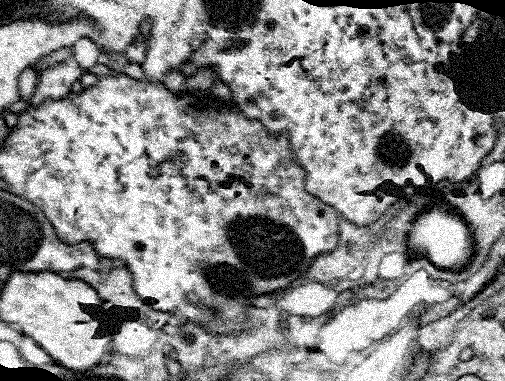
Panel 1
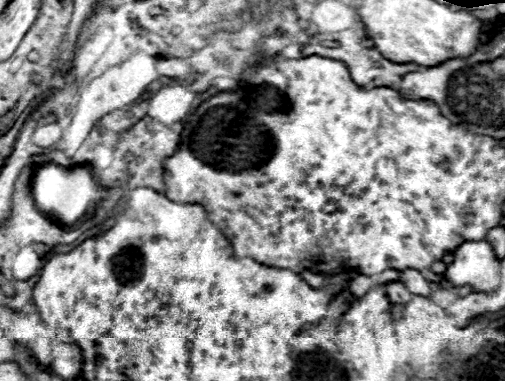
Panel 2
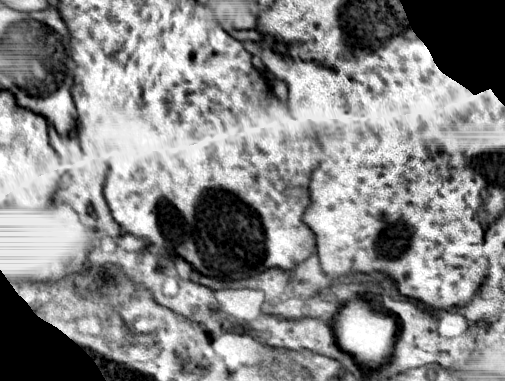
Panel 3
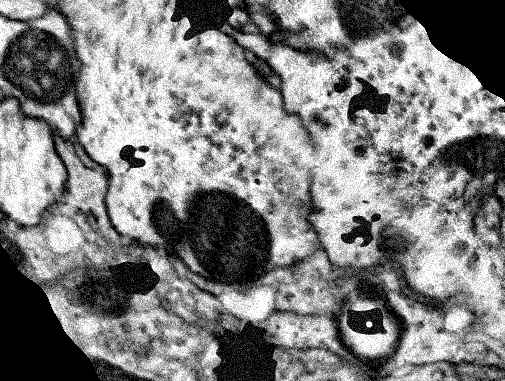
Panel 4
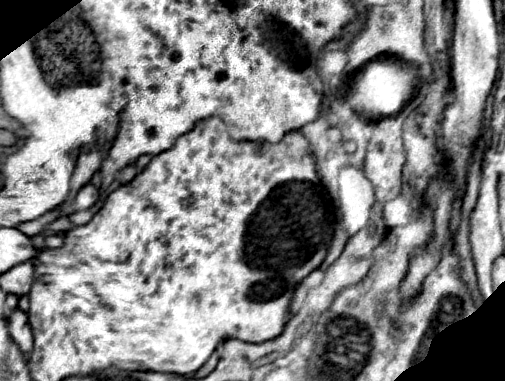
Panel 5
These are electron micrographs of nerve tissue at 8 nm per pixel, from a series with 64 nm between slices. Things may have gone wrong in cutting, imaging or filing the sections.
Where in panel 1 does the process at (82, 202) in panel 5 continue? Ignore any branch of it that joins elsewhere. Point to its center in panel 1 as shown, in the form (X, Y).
(135, 52)

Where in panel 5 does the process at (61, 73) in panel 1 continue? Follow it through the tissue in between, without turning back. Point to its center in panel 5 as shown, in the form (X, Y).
(7, 247)

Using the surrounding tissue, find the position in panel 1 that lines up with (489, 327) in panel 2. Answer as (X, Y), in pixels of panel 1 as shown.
(56, 1)

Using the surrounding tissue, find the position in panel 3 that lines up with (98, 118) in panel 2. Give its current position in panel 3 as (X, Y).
(290, 357)

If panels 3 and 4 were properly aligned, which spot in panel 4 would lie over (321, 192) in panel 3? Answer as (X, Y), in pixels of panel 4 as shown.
(323, 194)

